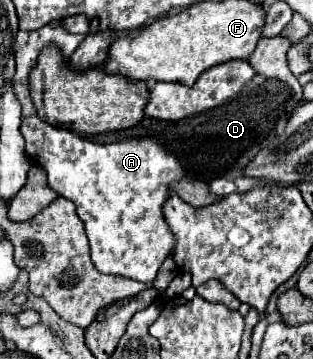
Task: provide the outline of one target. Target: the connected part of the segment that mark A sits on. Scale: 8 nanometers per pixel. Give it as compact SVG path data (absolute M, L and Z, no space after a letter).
M37 115L23 119L21 133L25 137L25 151L27 155L47 171L47 183L53 191L63 195L65 199L73 201L77 207L79 219L85 223L87 237L91 243L91 259L101 273L123 275L141 283L153 283L161 263L167 255L171 255L175 247L175 237L171 235L169 225L163 217L163 203L169 197L167 185L179 181L185 171L179 157L159 143L155 137L119 141L111 145L93 143L89 139L79 137L73 131L57 129L47 121L41 121Z

